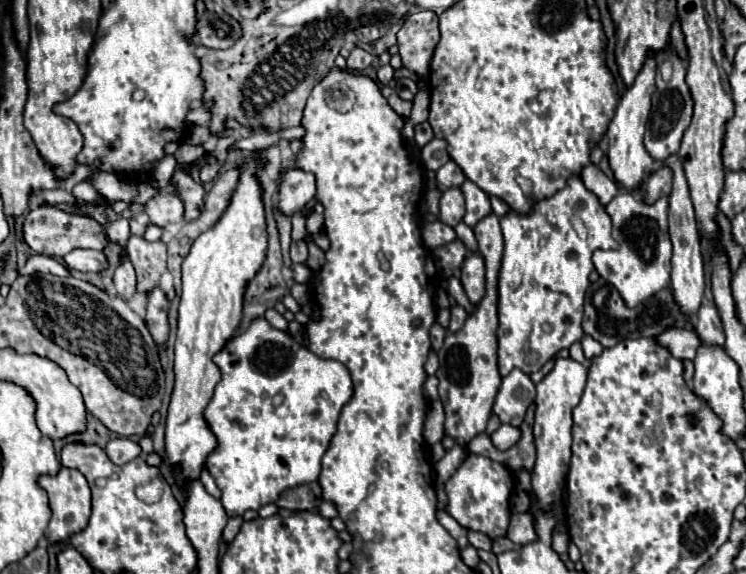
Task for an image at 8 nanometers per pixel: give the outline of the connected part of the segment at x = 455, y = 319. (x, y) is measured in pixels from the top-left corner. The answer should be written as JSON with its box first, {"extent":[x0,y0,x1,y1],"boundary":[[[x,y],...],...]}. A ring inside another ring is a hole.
{"extent":[449,307,467,333],"boundary":[[[451,307],[451,323],[449,323],[449,331],[453,333],[453,331],[459,331],[461,327],[463,327],[463,323],[465,323],[465,319],[467,319],[467,313],[465,313],[465,309],[463,307]]]}

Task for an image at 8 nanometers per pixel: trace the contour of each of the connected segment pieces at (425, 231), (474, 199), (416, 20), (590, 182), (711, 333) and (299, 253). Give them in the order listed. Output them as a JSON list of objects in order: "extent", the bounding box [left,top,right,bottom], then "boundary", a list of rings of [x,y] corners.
[{"extent":[421,221,457,249],"boundary":[[[435,221],[435,223],[423,223],[421,235],[423,235],[423,243],[425,243],[429,249],[447,245],[447,243],[451,243],[451,241],[457,239],[455,229],[449,227],[449,225],[445,225],[445,223],[441,223],[441,221]]]},{"extent":[459,179,491,227],"boundary":[[[465,179],[463,185],[459,187],[465,201],[467,201],[467,213],[463,217],[465,225],[475,227],[477,221],[481,221],[485,215],[491,213],[491,205],[489,205],[489,195],[485,191],[481,191],[473,181]]]},{"extent":[397,11,439,77],"boundary":[[[433,11],[409,15],[397,33],[397,47],[403,67],[419,77],[428,77],[430,63],[439,42],[438,16]]]},{"extent":[581,165,617,205],"boundary":[[[587,165],[583,171],[581,171],[581,179],[583,179],[583,185],[597,195],[599,203],[605,205],[613,199],[613,195],[617,195],[617,185],[605,175],[601,173],[601,169],[597,165]]]},{"extent":[695,305,725,347],"boundary":[[[701,305],[701,311],[695,321],[695,333],[701,341],[701,345],[719,345],[723,347],[725,343],[725,333],[723,333],[723,323],[721,317],[715,309],[715,305]]]},{"extent":[291,241,307,263],"boundary":[[[305,241],[291,243],[291,259],[293,259],[293,263],[305,263],[307,261],[307,243]]]}]

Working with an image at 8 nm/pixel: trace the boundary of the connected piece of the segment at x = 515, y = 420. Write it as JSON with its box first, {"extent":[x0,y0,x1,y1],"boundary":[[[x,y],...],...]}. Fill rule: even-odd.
{"extent":[493,371,535,427],"boundary":[[[511,371],[501,381],[501,387],[493,405],[493,413],[499,415],[501,423],[519,427],[533,399],[535,399],[535,385],[529,379],[529,375],[525,375],[523,371]],[[519,389],[521,389],[521,399],[519,399]]]}

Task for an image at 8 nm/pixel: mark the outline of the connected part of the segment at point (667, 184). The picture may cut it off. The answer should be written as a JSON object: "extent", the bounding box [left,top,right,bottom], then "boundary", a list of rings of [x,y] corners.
{"extent":[645,165,673,203],"boundary":[[[663,165],[657,171],[653,171],[649,175],[649,179],[647,179],[647,195],[645,195],[645,201],[647,203],[653,203],[659,197],[667,197],[671,193],[671,183],[673,183],[673,171],[667,165]]]}

